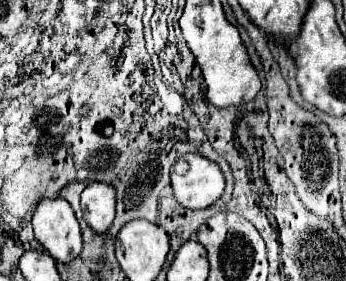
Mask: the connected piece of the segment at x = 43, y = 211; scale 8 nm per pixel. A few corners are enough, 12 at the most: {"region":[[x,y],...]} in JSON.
{"region":[[36,205],[34,235],[54,261],[68,263],[82,249],[72,205]]}

